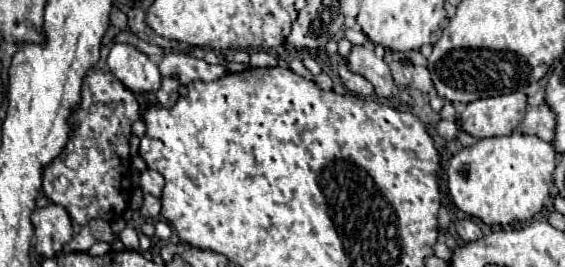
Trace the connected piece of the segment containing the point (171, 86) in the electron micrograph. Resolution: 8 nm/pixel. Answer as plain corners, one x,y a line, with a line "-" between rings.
165,77
159,91
155,93
157,101
161,105
175,105
175,101
179,99
179,87
181,87
181,83
177,77

